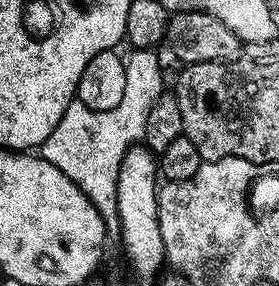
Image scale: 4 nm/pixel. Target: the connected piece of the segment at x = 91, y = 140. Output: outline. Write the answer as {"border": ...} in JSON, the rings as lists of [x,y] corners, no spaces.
{"border":[[[133,49],[130,54],[125,59],[123,99],[117,107],[90,109],[75,98],[51,136],[40,147],[41,157],[60,168],[88,196],[105,222],[107,237],[114,242],[121,239],[119,214],[116,212],[116,180],[119,178],[120,164],[127,151],[143,139],[149,109],[164,90],[158,52],[155,49]]]}

